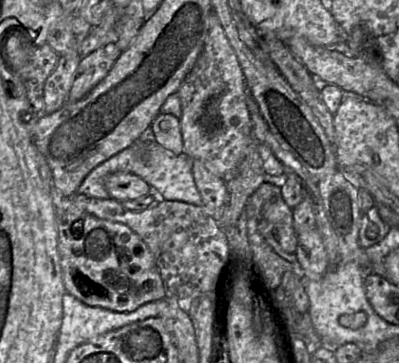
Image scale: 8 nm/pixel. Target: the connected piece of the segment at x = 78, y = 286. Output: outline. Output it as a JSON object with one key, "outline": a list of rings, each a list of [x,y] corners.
{"outline":[[[56,214],[58,252],[66,293],[83,304],[127,313],[166,297],[153,254],[128,226],[90,214]]]}

